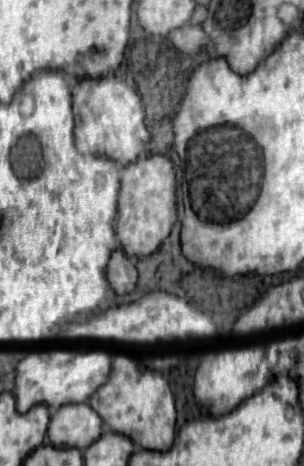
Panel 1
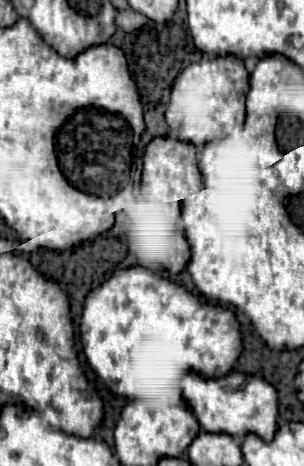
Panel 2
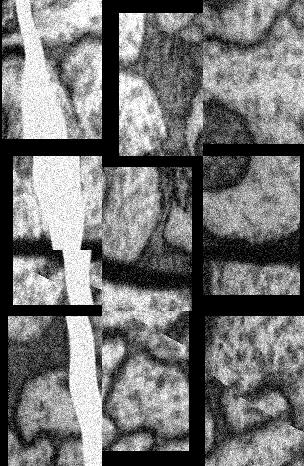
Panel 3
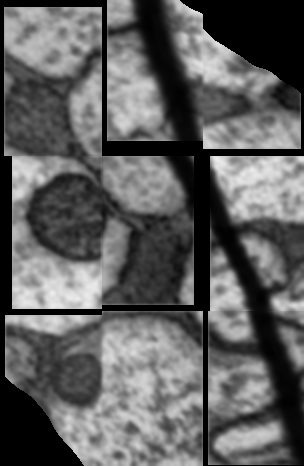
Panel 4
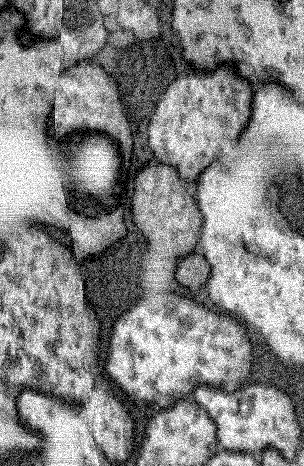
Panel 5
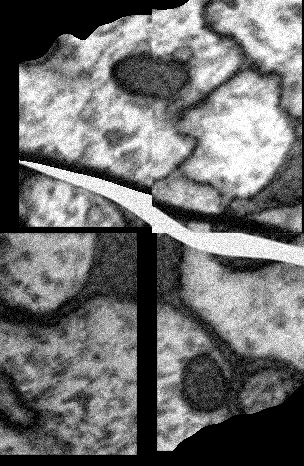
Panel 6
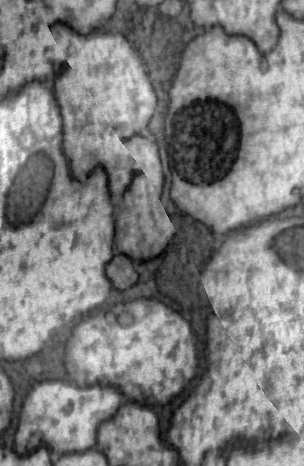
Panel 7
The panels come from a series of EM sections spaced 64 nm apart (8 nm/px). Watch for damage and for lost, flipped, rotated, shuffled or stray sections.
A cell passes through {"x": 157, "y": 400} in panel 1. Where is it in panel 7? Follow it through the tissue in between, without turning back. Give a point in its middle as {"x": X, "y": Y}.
{"x": 131, "y": 441}

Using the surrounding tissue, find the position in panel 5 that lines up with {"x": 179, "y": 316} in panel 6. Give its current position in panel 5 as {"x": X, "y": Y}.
{"x": 53, "y": 239}

